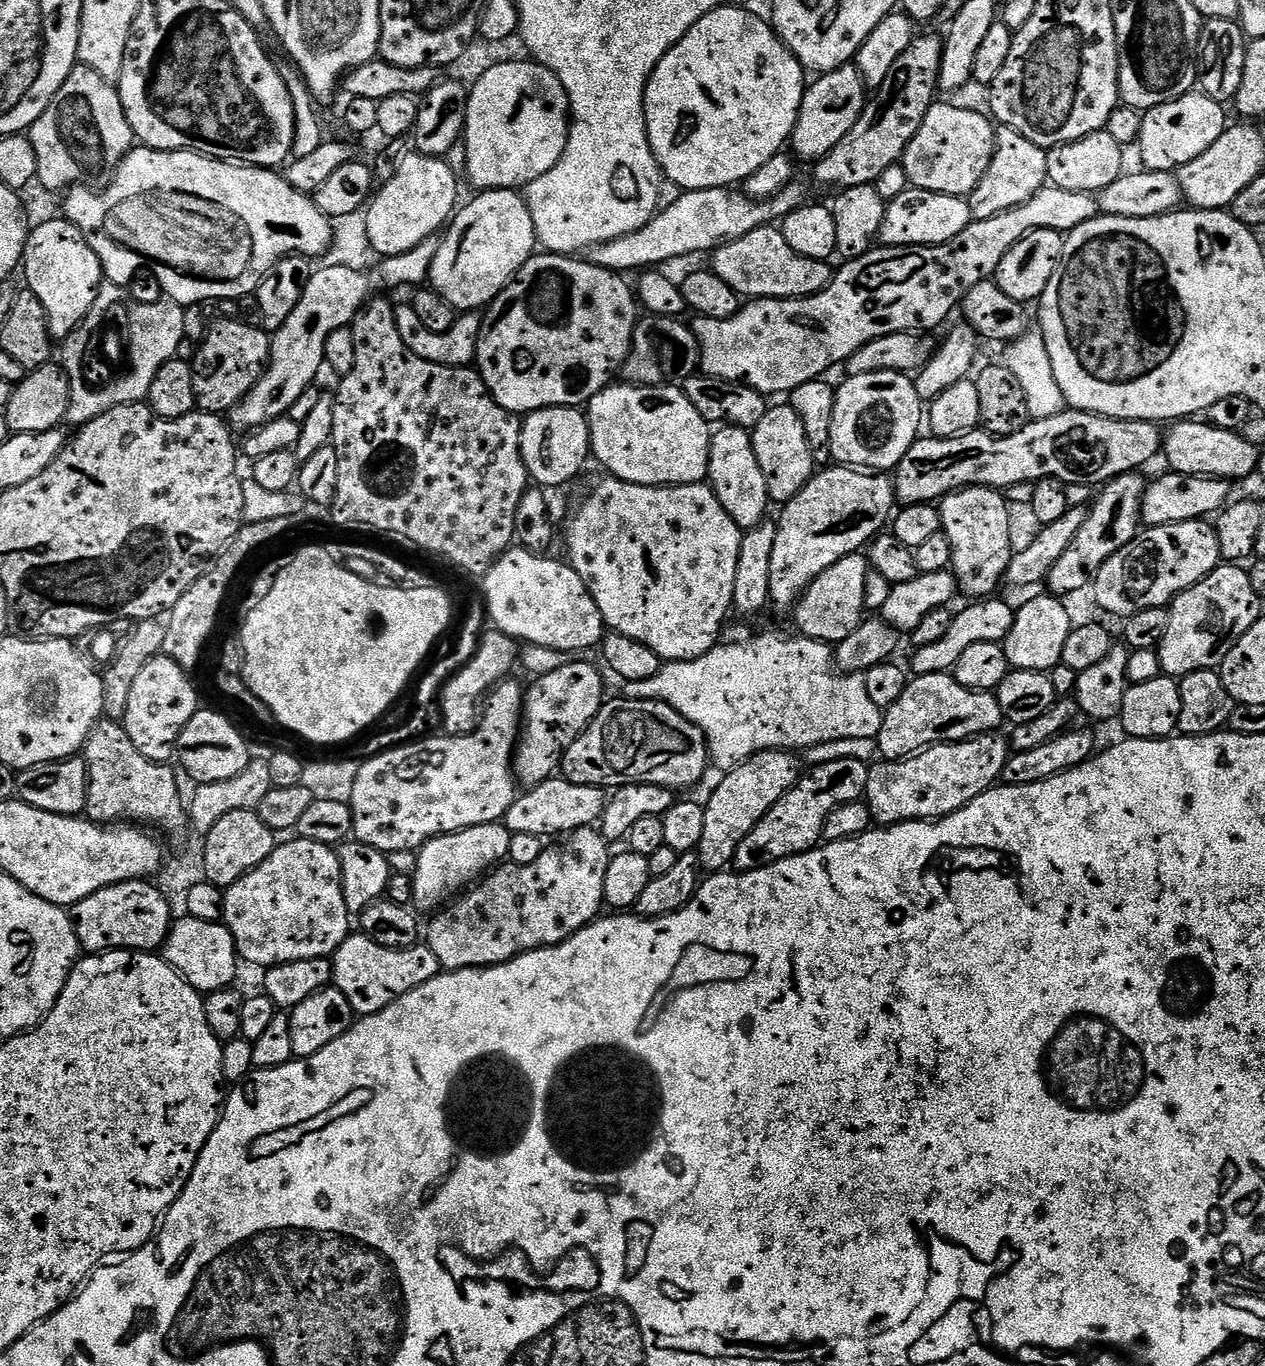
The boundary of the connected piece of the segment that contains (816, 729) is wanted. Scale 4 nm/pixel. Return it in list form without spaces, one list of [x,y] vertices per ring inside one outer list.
[[[764,632],[753,640],[740,640],[737,644],[717,643],[715,648],[702,654],[702,658],[674,660],[660,667],[654,678],[625,683],[623,699],[657,700],[678,710],[682,718],[694,722],[708,743],[711,767],[720,768],[721,773],[733,772],[737,764],[760,752],[807,750],[826,742],[854,738],[875,740],[882,730],[884,712],[871,701],[863,675],[839,671],[834,663],[833,645],[812,640],[809,636],[791,635]]]

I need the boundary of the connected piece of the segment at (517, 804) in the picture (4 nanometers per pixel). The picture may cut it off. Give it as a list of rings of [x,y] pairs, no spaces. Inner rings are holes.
[[[563,778],[544,780],[521,791],[515,802],[506,810],[503,825],[509,832],[518,834],[538,834],[545,838],[563,837],[579,828],[591,828],[604,814],[608,805],[609,793],[602,788],[582,786]],[[564,832],[564,833],[563,833]]]

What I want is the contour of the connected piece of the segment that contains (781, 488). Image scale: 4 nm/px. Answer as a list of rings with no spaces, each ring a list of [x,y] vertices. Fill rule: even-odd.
[[[784,402],[777,406],[769,407],[768,413],[758,422],[758,426],[751,429],[752,449],[758,454],[758,466],[762,466],[762,478],[766,478],[766,490],[768,499],[773,505],[783,506],[789,500],[793,500],[805,486],[810,483],[814,475],[814,461],[812,451],[806,442],[806,430],[802,430],[802,421],[798,414],[794,414],[791,403]]]

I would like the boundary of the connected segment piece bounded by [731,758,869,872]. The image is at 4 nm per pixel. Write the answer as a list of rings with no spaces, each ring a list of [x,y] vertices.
[[[854,758],[809,767],[796,785],[785,796],[778,798],[774,806],[770,806],[762,822],[758,822],[758,826],[754,826],[754,830],[750,830],[746,838],[742,838],[731,867],[737,872],[749,872],[817,847],[821,843],[822,826],[826,826],[826,814],[830,814],[830,810],[840,804],[854,802],[863,797],[868,769],[869,765],[865,761]]]

